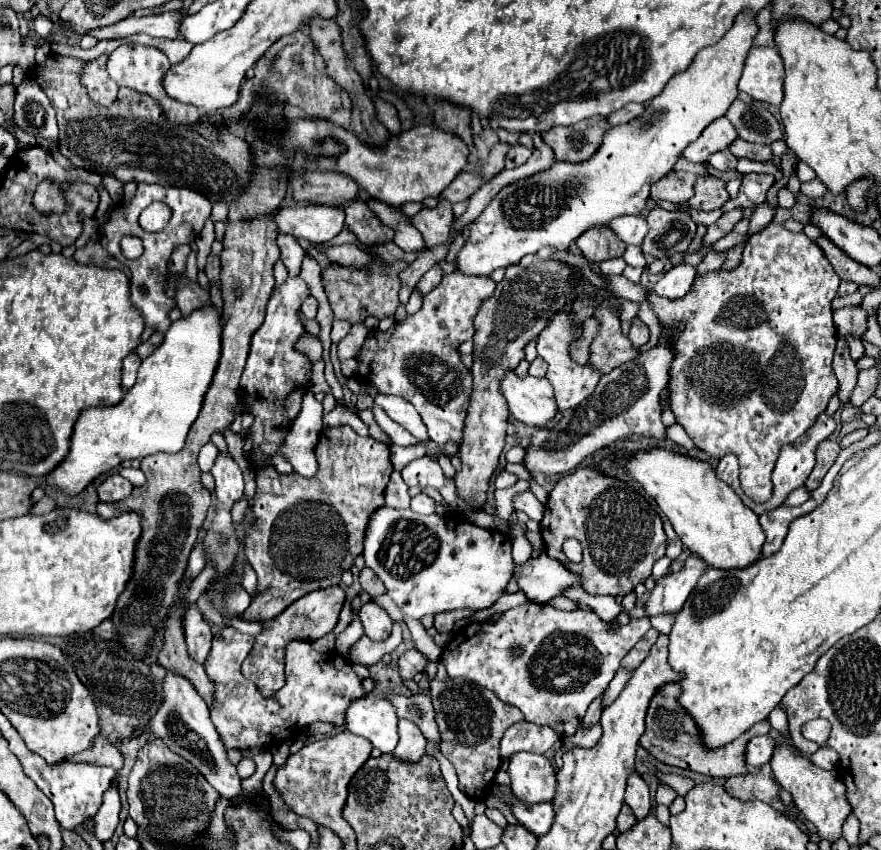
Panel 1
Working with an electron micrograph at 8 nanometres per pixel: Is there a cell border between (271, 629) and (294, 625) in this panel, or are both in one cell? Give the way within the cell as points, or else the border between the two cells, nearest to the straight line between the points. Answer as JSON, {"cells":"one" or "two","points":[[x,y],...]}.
{"cells":"one","points":[[294,629]]}

